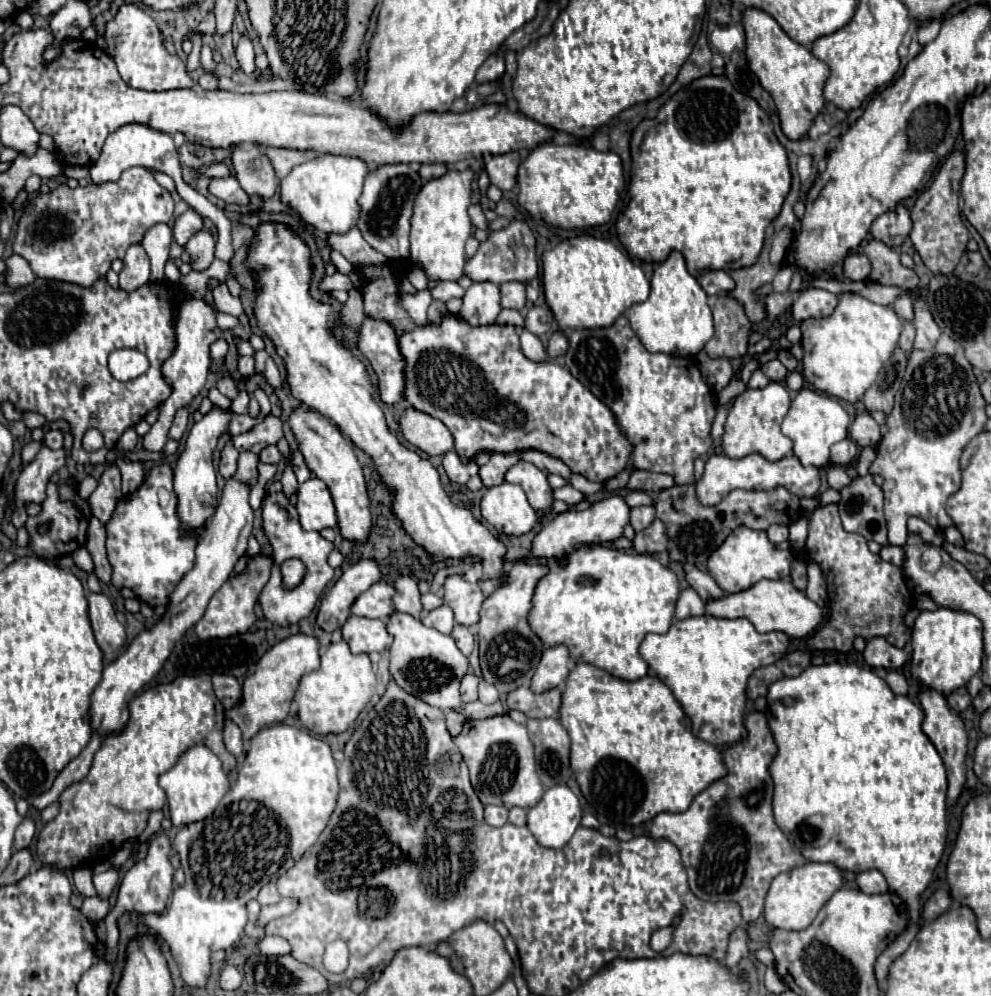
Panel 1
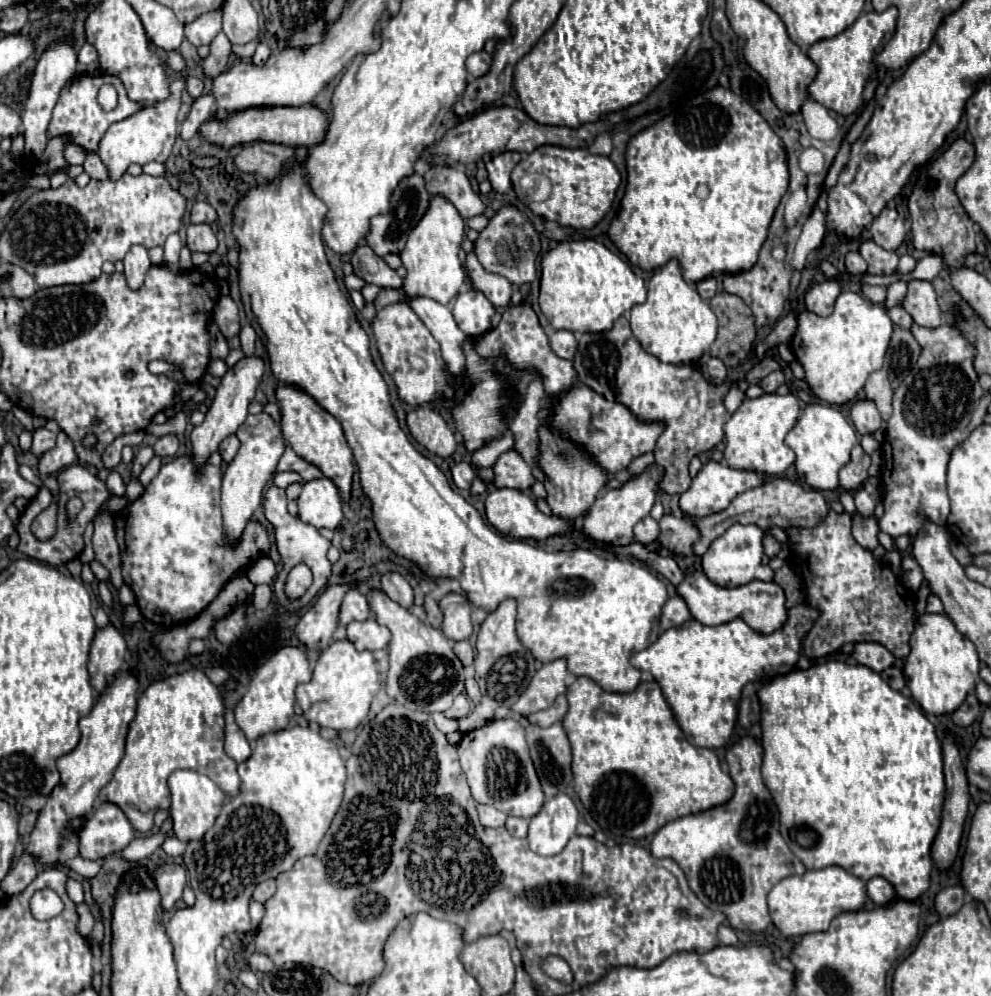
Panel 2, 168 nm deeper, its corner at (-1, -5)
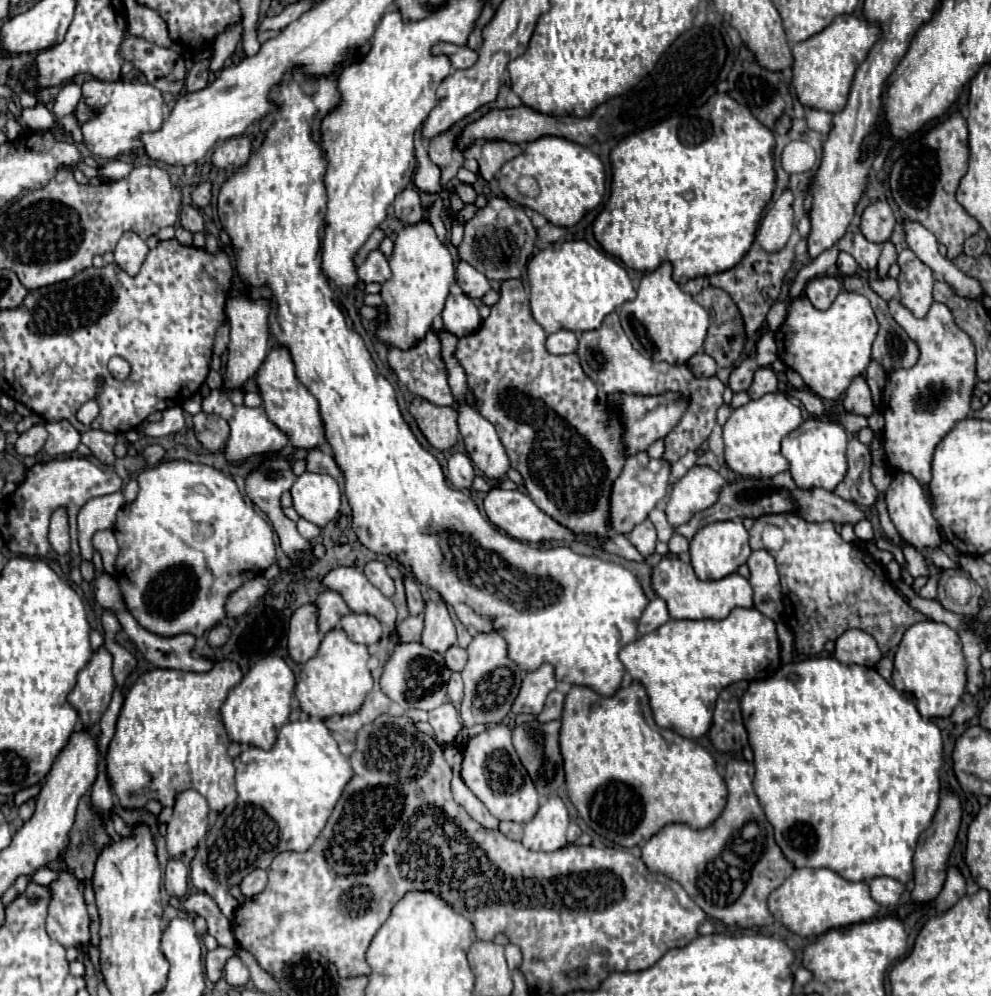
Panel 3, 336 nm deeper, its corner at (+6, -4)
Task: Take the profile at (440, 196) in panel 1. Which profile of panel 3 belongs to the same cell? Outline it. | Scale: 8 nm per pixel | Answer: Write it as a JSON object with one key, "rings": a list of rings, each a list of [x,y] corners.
{"rings":[[[424,219],[416,225],[406,225],[398,233],[390,269],[392,277],[382,285],[380,291],[383,303],[386,303],[388,321],[376,329],[376,335],[384,343],[406,349],[422,339],[430,331],[434,317],[442,313],[442,307],[450,293],[450,285],[454,283],[456,269],[450,251],[440,243],[430,221]]]}

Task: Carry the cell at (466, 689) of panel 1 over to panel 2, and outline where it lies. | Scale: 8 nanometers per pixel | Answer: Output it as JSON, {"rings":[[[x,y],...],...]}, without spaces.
{"rings":[[[461,694],[461,696],[455,698],[453,706],[451,706],[449,710],[445,710],[443,714],[445,714],[447,718],[451,718],[451,720],[459,720],[459,718],[471,714],[471,700],[469,700],[465,694]]]}

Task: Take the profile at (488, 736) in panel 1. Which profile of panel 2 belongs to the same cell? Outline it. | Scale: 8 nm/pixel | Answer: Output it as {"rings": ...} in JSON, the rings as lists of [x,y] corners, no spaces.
{"rings":[[[513,718],[493,720],[465,734],[463,740],[459,742],[457,752],[475,802],[495,806],[507,816],[521,816],[521,818],[533,818],[541,810],[541,804],[545,802],[541,782],[529,758],[525,728],[517,720]]]}

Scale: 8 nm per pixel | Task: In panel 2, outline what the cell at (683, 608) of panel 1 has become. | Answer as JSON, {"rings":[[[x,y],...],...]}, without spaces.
{"rings":[[[673,596],[665,602],[663,610],[661,610],[661,620],[659,620],[659,626],[661,630],[667,630],[667,628],[673,628],[673,626],[681,626],[683,622],[687,622],[691,618],[689,614],[689,608],[687,604],[683,602],[683,598],[679,596]]]}

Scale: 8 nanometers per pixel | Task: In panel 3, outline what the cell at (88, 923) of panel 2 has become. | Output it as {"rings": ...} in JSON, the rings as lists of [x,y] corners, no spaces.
{"rings":[[[62,871],[60,877],[48,887],[52,891],[52,903],[46,919],[48,935],[64,947],[84,945],[86,951],[90,943],[90,917],[82,895],[82,885],[74,879],[74,875]]]}

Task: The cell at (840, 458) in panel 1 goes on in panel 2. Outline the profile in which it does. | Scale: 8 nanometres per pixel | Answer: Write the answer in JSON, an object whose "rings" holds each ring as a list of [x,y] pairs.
{"rings":[[[857,444],[853,450],[851,450],[851,460],[849,464],[845,464],[839,472],[839,482],[841,482],[841,488],[847,490],[847,492],[855,492],[859,490],[865,480],[869,478],[867,470],[869,470],[869,464],[871,464],[871,458],[863,452],[863,448]]]}

